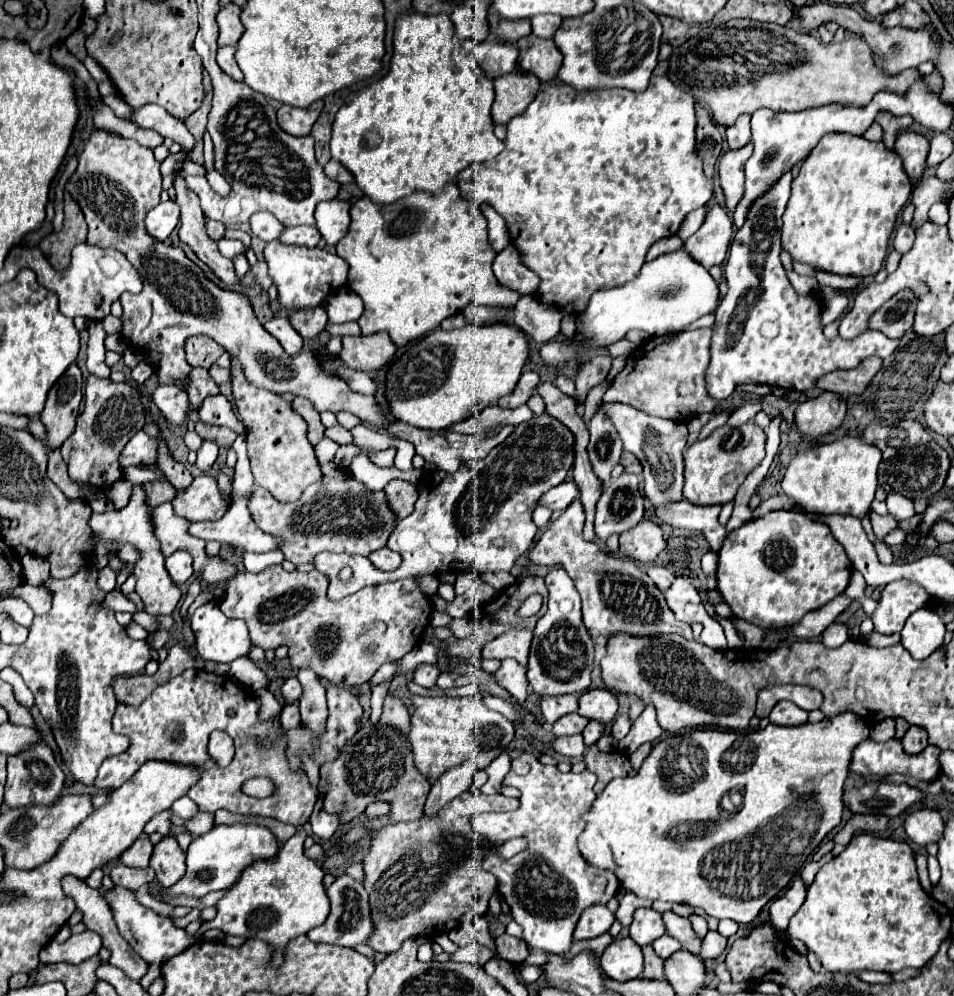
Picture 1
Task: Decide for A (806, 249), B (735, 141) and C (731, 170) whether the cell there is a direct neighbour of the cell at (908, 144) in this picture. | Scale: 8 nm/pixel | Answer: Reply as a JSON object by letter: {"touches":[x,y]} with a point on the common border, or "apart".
{"A":{"touches":[902,165]},"B":"apart","C":"apart"}

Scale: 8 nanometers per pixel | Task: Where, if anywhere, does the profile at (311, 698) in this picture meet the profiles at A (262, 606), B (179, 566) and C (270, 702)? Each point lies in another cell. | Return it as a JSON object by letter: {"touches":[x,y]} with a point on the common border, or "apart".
{"A":{"touches":[312,671]},"B":"apart","C":"apart"}

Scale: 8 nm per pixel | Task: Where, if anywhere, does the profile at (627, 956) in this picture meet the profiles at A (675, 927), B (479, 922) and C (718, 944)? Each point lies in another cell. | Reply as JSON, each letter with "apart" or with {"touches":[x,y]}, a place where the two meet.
{"A":"apart","B":"apart","C":"apart"}

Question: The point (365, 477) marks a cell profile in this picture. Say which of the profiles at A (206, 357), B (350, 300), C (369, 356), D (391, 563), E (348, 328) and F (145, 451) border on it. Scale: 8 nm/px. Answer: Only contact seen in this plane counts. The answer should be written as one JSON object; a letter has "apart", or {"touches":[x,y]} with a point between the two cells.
{"A":"apart","B":"apart","C":"apart","D":"apart","E":"apart","F":"apart"}

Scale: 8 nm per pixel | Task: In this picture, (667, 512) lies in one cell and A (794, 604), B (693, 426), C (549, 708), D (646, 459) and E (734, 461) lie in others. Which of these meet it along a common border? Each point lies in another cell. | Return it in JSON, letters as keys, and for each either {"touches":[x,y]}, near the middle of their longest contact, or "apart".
{"A":{"touches":[722,542]},"B":"apart","C":"apart","D":{"touches":[668,501]},"E":{"touches":[700,505]}}

